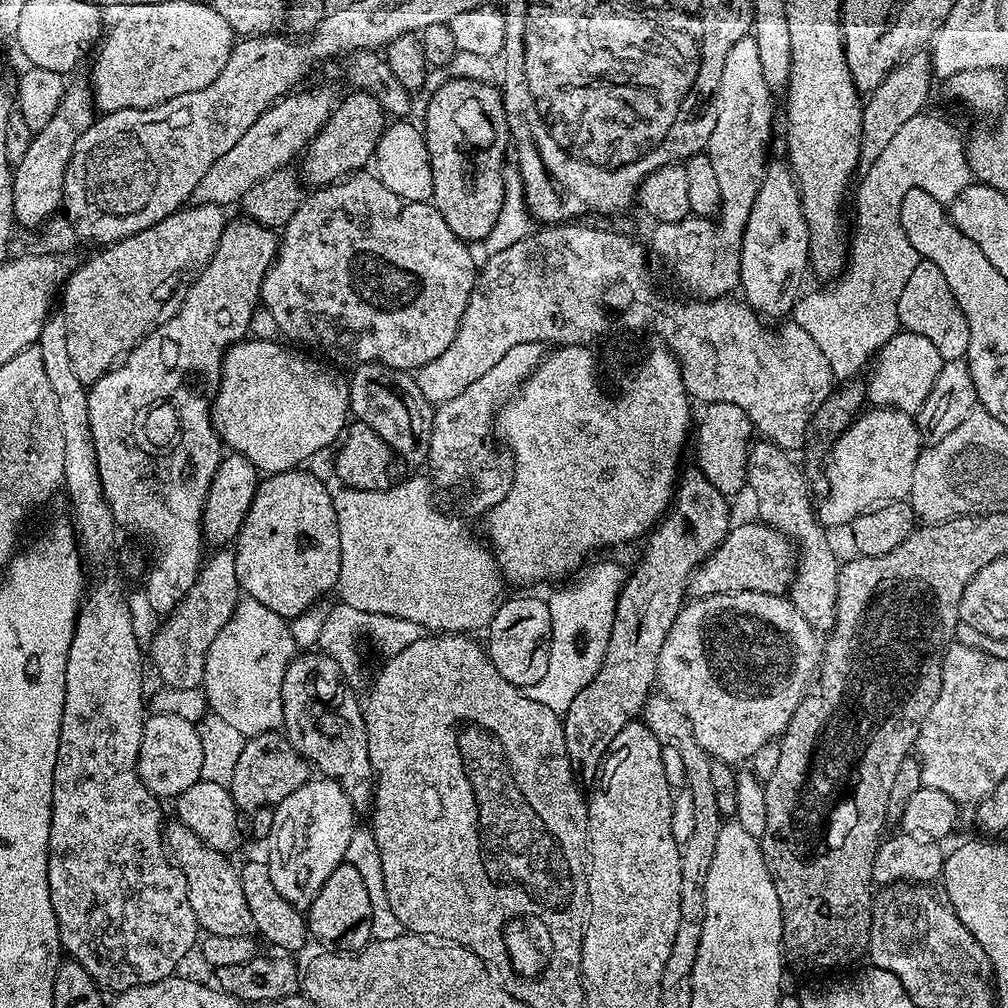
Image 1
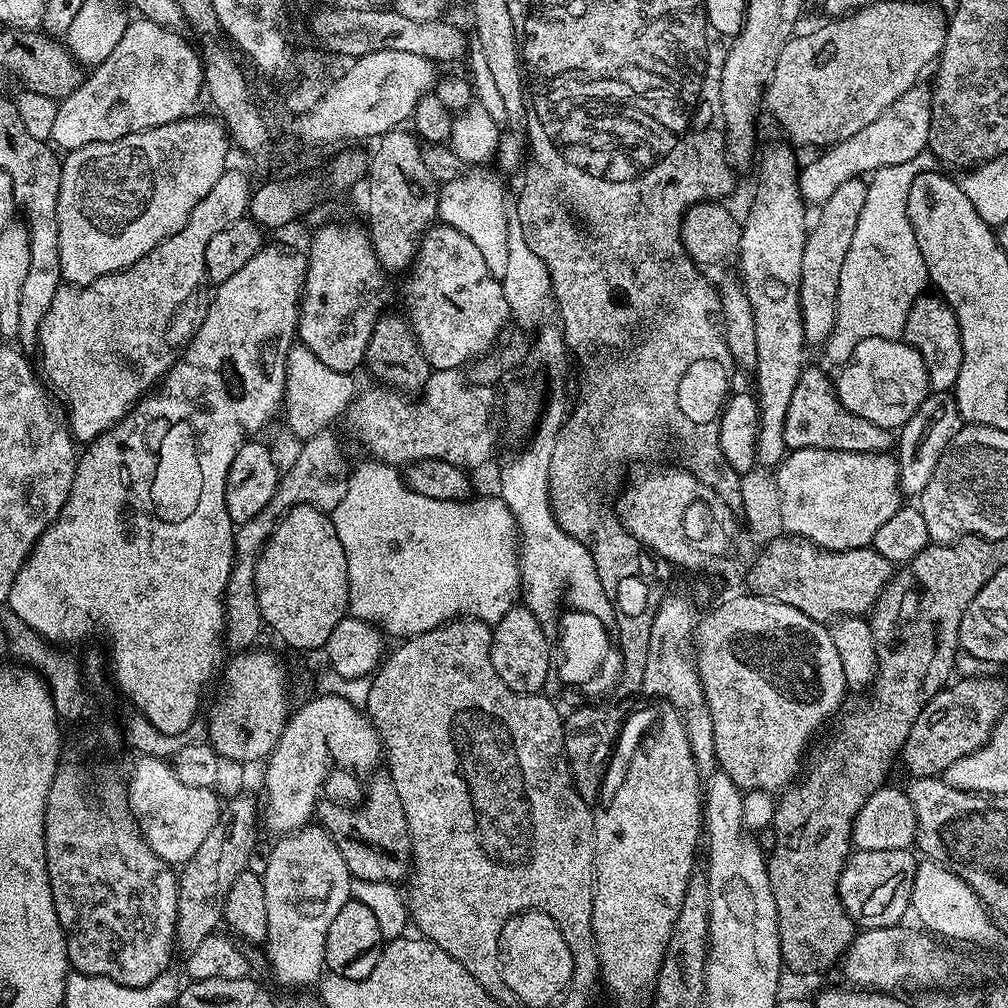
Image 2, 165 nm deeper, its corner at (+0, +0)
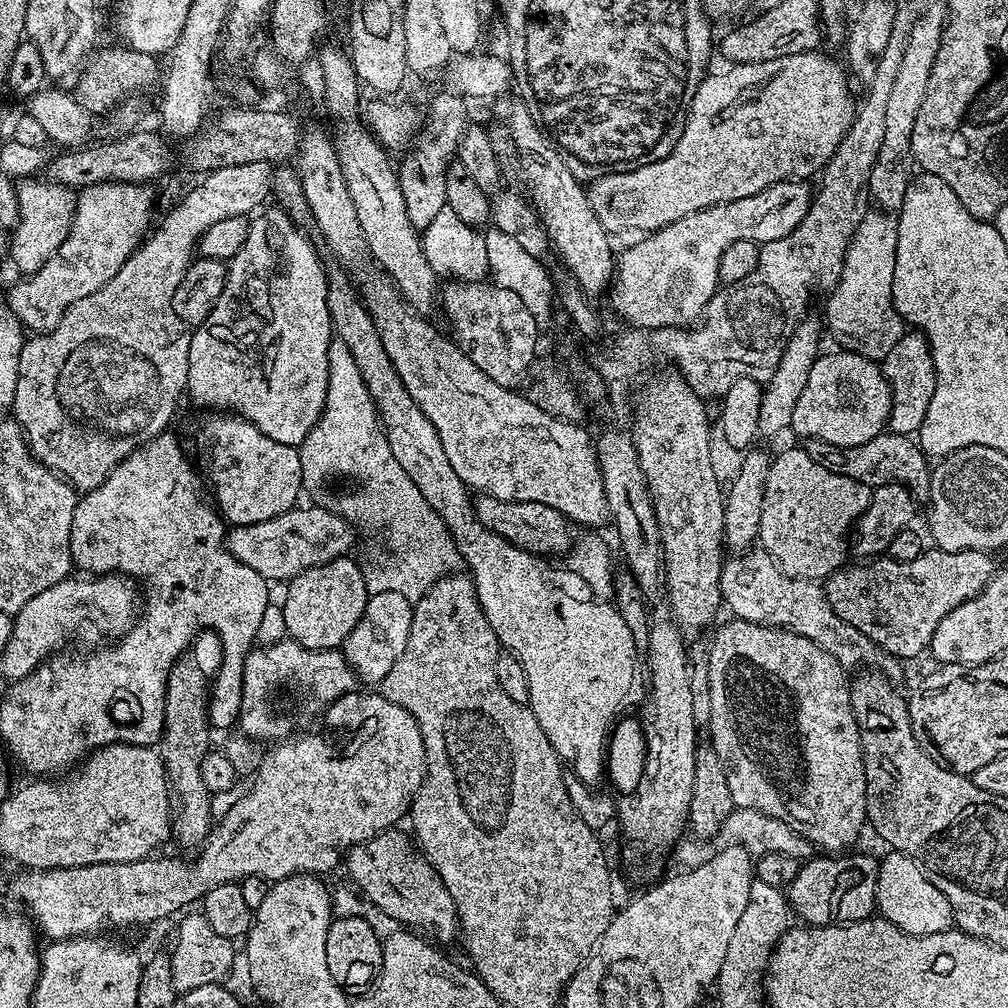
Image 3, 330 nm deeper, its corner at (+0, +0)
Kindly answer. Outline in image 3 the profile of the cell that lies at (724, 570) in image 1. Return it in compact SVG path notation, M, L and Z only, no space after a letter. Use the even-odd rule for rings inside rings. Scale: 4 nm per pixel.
M928 546L910 562L872 558L867 562L856 562L860 564L849 563L827 577L828 601L842 622L854 626L854 630L862 630L862 634L866 634L866 638L870 638L870 642L874 642L881 653L889 652L900 660L912 660L929 651L934 630L938 630L938 622L942 622L942 618L946 618L954 606L962 606L962 602L977 596L990 583L998 571L994 557L992 552L943 552L941 548Z

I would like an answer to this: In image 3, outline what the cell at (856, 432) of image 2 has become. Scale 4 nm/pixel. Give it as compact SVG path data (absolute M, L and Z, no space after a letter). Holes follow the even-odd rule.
M885 430L870 442L853 448L835 448L832 444L814 440L811 441L810 451L818 463L825 464L832 472L849 476L869 486L903 484L917 501L927 501L930 460L912 436L903 436L897 432Z

